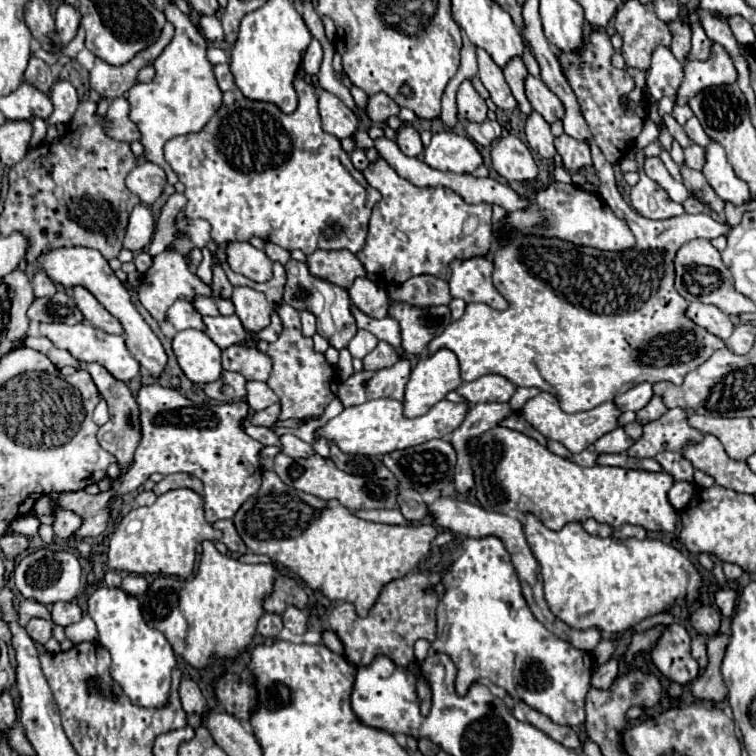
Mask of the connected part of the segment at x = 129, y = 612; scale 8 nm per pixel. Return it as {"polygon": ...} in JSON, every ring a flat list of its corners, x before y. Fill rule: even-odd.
{"polygon":[[101,587,89,597,89,615,99,629,99,645,111,653,111,669,109,669,111,677,123,689,123,693,129,697,129,701,139,707,163,707,169,697,171,671,177,667,177,657,175,657,169,641,165,639,165,635,147,627,147,623,141,617,137,599,121,589]]}

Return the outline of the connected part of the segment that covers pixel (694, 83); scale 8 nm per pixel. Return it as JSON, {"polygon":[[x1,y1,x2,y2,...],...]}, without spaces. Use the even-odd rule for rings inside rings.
{"polygon":[[713,45,711,57,707,61,689,61,685,65,685,79,679,87,677,105,685,105,689,97,715,85,733,85,737,81,737,71,731,57,721,45]]}

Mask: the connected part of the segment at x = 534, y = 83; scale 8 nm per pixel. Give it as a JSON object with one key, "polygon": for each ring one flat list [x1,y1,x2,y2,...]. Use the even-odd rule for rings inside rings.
{"polygon":[[533,75,525,77,525,95,527,95,531,107,535,111,539,111,547,123,553,123,555,119,565,115,565,107,559,101,559,97,541,79,537,79]]}

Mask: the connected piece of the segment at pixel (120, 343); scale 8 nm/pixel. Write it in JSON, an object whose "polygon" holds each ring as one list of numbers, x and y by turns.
{"polygon":[[47,323,41,325,41,335,45,335,47,339,51,339,55,343,55,347,59,349,67,349,75,359,79,361,95,361,99,365,103,365,117,381,129,383,131,379,135,379,139,375,139,361,129,353,129,349,125,347,125,339,121,335,109,335,103,333,101,329,95,329,89,323,75,323,73,327,69,325,55,325,55,323]]}

